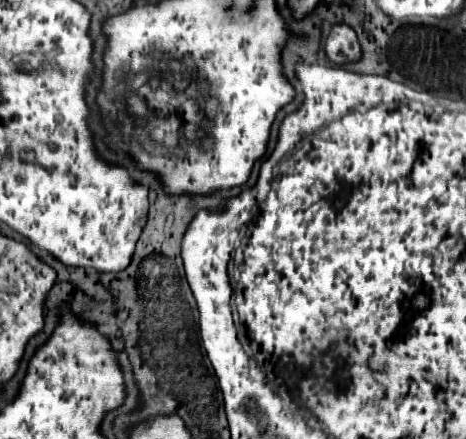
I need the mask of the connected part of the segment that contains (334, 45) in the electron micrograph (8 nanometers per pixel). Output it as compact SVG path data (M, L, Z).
M335 25L325 41L327 57L337 63L355 63L361 59L361 45L355 31L349 25Z

